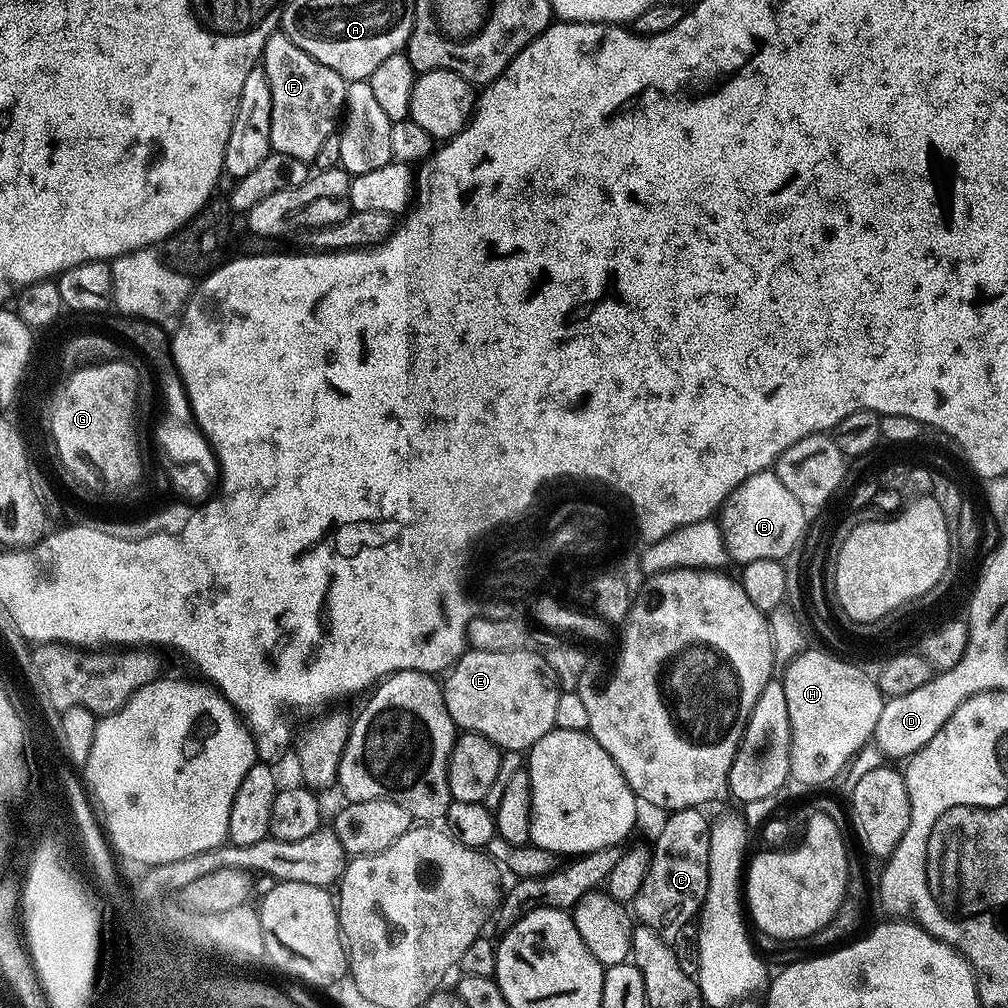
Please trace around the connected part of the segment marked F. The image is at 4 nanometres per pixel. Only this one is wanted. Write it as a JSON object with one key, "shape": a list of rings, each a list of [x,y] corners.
{"shape":[[[282,30],[274,31],[270,34],[270,38],[266,38],[262,67],[270,82],[270,102],[272,103],[270,142],[272,150],[290,154],[290,158],[298,158],[305,162],[315,161],[322,142],[326,142],[326,138],[330,138],[330,134],[338,131],[338,125],[341,123],[342,113],[345,109],[346,82],[338,73],[330,70],[330,66],[322,66],[322,62],[310,58],[310,54],[306,54],[306,50],[302,50],[302,46],[294,46],[294,42],[290,42],[290,38]]]}

